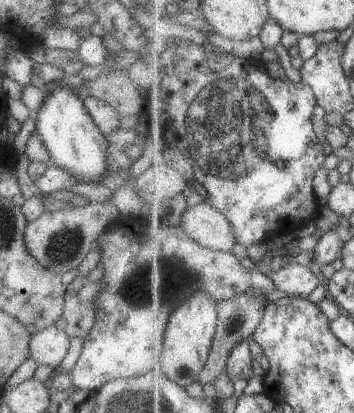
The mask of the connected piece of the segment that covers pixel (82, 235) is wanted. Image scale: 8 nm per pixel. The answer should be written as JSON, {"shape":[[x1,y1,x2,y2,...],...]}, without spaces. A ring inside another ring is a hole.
{"shape":[[87,202,83,208,63,206,59,210,45,210,39,218,27,223,23,234,26,250,49,272,63,275,76,268,89,253,97,236,119,218,113,204,104,202]]}

